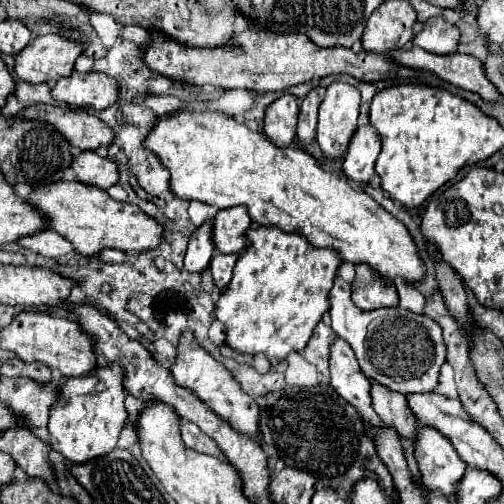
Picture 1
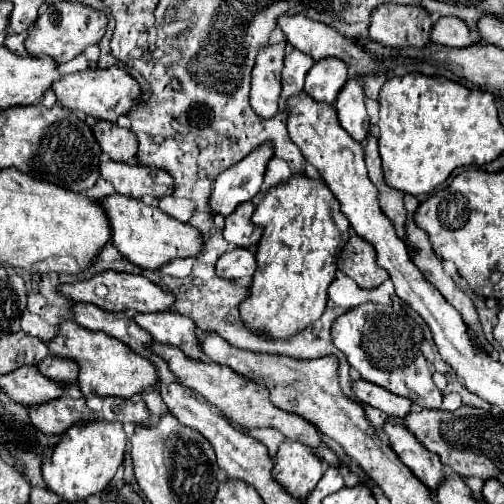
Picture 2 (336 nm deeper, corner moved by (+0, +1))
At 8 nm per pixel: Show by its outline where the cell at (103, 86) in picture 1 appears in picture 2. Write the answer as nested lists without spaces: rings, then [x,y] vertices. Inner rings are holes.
[[[114,65],[110,69],[86,69],[86,71],[70,73],[70,75],[62,77],[60,81],[56,81],[52,85],[52,91],[56,93],[60,105],[64,105],[72,111],[82,111],[82,113],[92,115],[102,121],[110,121],[110,123],[116,123],[116,119],[120,115],[126,115],[142,93],[136,79],[118,65]]]

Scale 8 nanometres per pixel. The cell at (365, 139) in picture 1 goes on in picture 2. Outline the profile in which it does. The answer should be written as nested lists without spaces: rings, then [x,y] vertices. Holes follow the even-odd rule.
[[[350,77],[338,93],[338,101],[334,103],[340,125],[348,131],[348,135],[356,141],[364,141],[370,129],[370,117],[364,105],[364,89],[358,77]]]

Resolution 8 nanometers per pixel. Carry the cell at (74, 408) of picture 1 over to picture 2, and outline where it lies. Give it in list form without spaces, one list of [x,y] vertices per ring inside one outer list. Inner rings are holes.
[[[78,423],[70,427],[60,443],[52,449],[52,455],[44,459],[42,473],[46,487],[62,501],[84,501],[90,495],[98,495],[108,489],[118,467],[124,461],[128,437],[122,423]]]

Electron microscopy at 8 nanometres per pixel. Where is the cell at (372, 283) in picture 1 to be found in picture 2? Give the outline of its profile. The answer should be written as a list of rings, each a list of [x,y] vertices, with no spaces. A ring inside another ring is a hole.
[[[352,235],[340,251],[338,269],[352,277],[362,289],[376,289],[388,279],[388,273],[376,263],[374,247],[358,235]]]

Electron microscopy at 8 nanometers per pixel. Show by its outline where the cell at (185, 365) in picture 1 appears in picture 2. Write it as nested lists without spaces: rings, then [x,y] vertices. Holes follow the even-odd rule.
[[[136,313],[134,321],[150,333],[150,337],[158,343],[168,343],[182,349],[188,357],[204,357],[198,345],[194,321],[174,313]]]

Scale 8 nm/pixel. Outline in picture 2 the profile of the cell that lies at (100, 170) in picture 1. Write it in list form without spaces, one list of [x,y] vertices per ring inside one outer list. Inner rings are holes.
[[[134,161],[130,163],[102,163],[100,175],[114,185],[114,189],[132,199],[142,199],[144,195],[150,197],[166,197],[174,191],[174,179],[164,169],[158,167],[146,167],[138,165]]]

